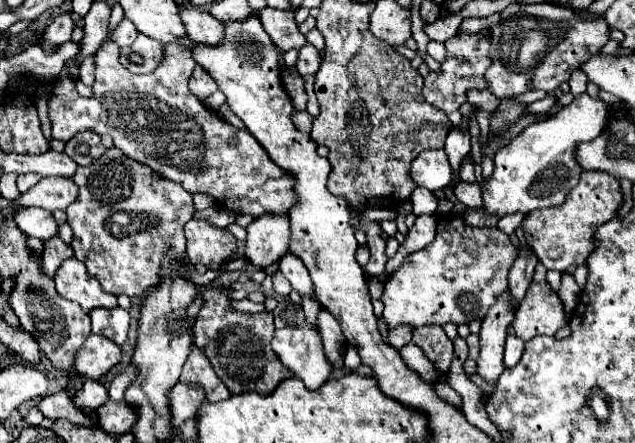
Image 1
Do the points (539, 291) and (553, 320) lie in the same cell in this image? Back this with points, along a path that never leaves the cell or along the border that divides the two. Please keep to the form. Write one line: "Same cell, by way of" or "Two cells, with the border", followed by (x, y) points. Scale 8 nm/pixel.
Same cell, by way of (541, 307)

